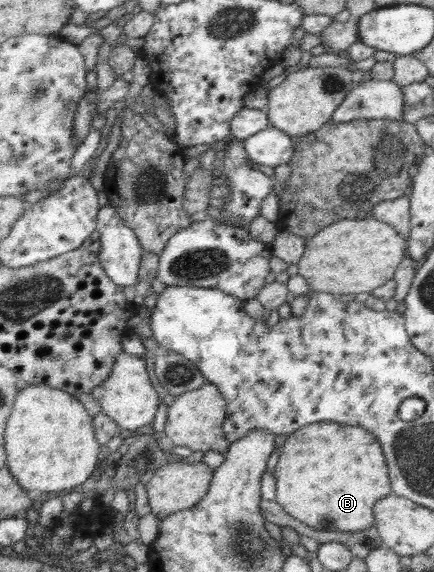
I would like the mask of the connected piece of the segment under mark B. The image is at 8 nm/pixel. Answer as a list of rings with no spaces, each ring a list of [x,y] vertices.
[[[317,423],[305,426],[291,435],[281,448],[274,476],[277,480],[277,502],[295,518],[319,530],[357,532],[376,526],[376,504],[394,490],[390,466],[377,435],[361,426],[342,423]]]

